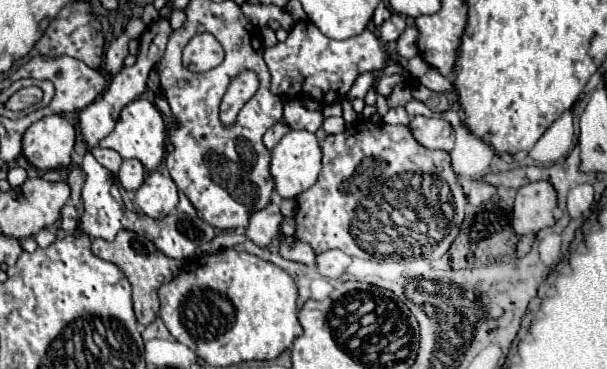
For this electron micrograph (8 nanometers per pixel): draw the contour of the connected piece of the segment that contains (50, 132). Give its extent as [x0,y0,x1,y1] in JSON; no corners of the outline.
[23,114,75,170]

